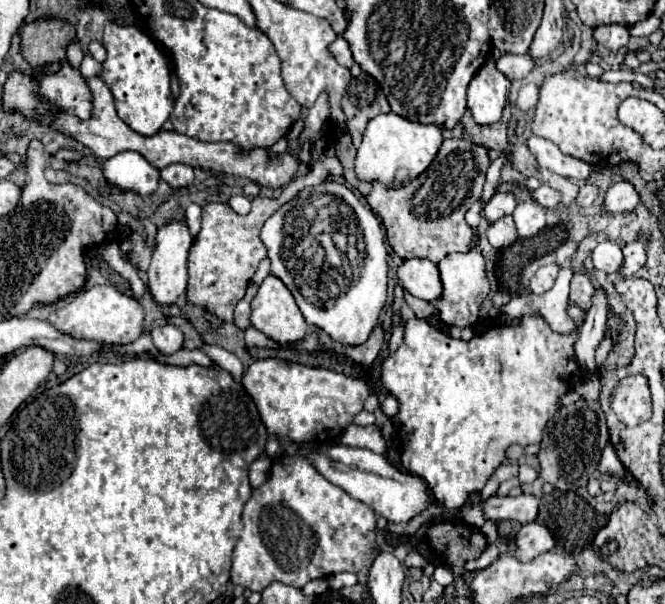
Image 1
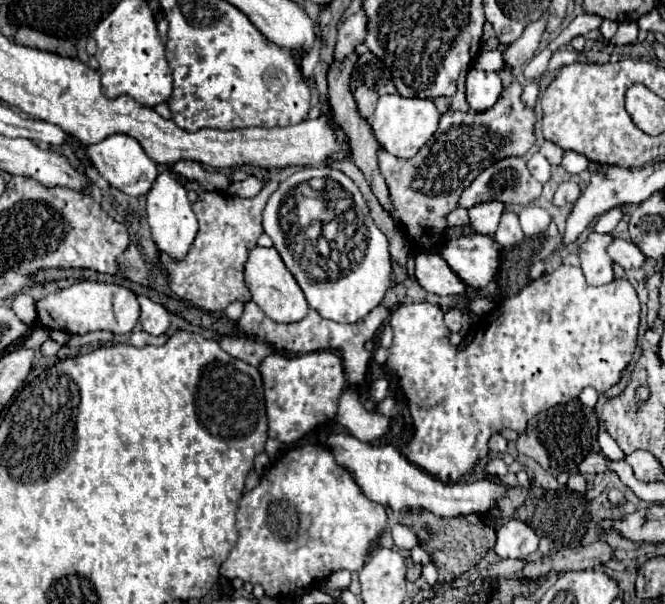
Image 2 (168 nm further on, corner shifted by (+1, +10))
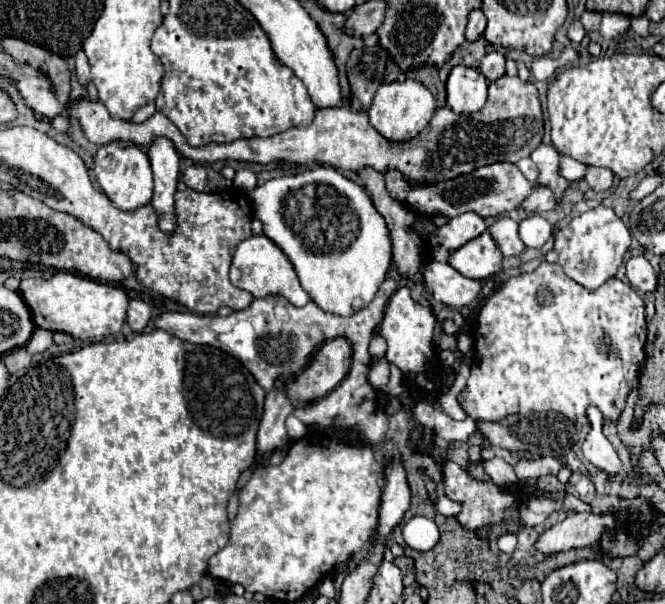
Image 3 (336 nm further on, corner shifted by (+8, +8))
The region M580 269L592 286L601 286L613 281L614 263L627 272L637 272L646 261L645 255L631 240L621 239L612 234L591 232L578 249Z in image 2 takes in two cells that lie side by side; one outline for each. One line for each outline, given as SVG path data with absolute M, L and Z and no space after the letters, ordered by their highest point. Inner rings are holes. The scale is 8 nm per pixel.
M591 232L578 249L580 269L592 286L601 286L613 281L614 262L608 255L608 245L614 239L612 234Z
M616 236L608 245L608 255L615 264L620 265L627 272L631 272L630 269L637 272L646 261L645 255L631 240L628 241Z

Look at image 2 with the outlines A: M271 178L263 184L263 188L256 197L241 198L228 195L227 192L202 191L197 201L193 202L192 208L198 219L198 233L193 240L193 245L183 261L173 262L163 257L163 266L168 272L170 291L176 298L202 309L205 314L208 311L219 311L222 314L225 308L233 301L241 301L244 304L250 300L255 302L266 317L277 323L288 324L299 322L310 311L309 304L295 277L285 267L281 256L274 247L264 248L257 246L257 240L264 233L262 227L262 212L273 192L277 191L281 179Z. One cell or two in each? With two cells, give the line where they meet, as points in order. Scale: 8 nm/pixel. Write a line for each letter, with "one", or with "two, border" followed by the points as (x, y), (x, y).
A: two, border (258, 246), (248, 254), (243, 271), (244, 283), (251, 299)

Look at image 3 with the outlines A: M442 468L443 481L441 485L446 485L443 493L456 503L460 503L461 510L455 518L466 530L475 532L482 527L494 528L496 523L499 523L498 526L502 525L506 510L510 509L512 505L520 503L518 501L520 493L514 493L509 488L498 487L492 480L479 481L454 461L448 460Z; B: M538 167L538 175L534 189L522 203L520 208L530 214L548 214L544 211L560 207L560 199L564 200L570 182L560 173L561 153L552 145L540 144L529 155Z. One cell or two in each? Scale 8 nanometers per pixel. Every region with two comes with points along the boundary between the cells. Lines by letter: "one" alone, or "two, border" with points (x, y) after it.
A: one
B: two, border (536, 184), (545, 186), (551, 192), (556, 207)

